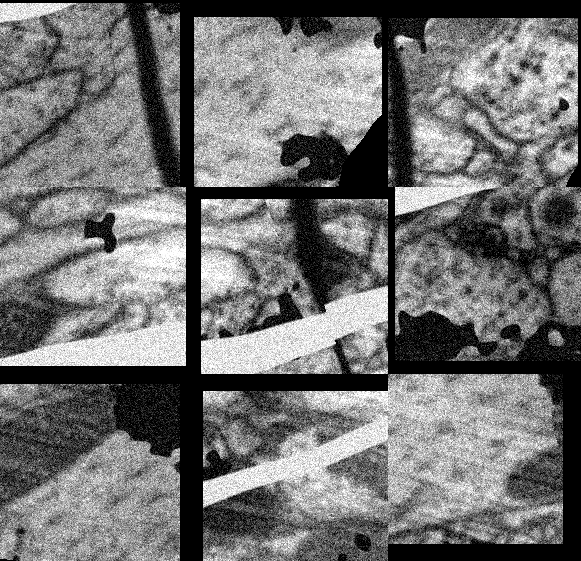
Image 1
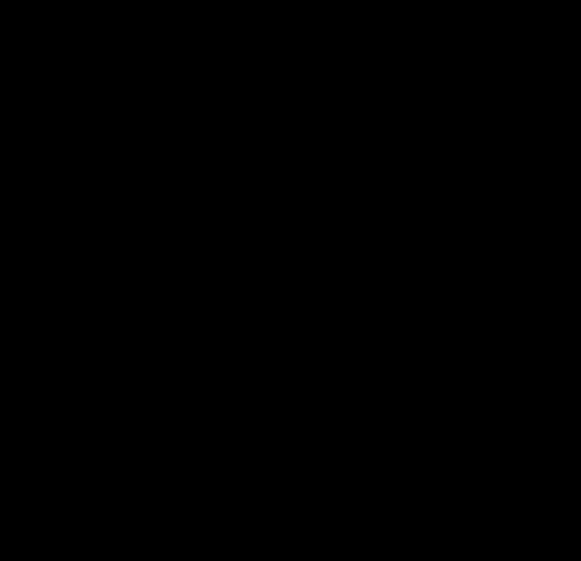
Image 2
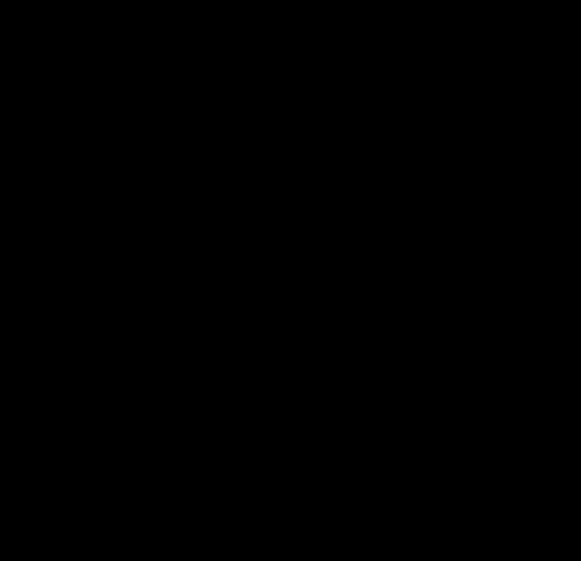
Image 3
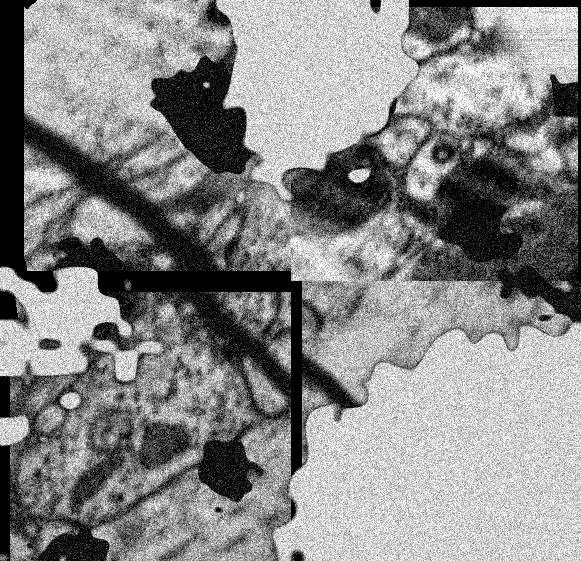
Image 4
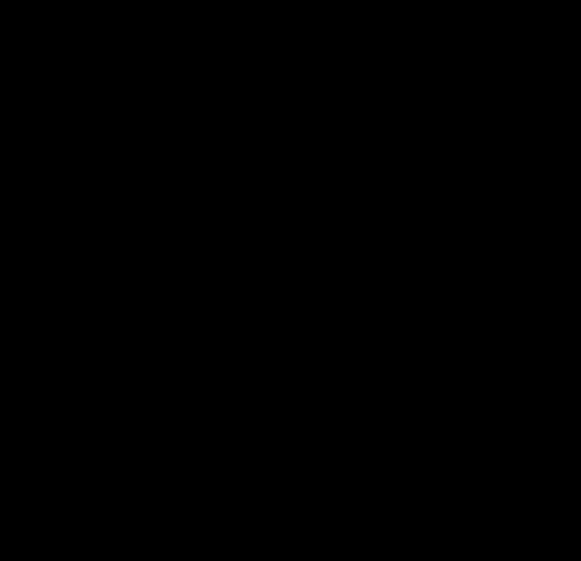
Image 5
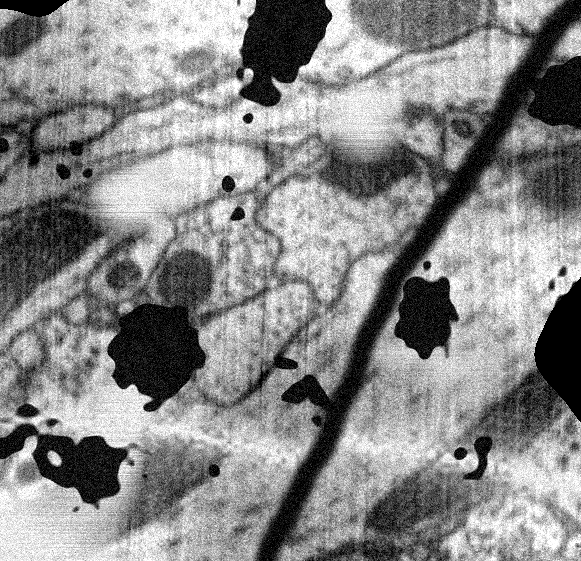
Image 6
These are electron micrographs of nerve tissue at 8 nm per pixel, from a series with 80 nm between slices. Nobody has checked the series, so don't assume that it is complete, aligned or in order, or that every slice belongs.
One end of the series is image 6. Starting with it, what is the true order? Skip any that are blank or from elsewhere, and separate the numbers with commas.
6, 1, 4

